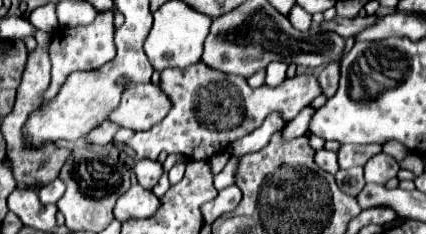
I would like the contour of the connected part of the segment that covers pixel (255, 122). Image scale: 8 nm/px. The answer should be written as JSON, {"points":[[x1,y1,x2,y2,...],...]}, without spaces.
{"points":[[203,62,185,70,161,72,161,88,173,100,173,108,151,130,137,132,129,142,125,142,137,160,157,160,163,150,167,154,185,154,193,160,209,160,213,154,229,148,231,142,259,128,271,112,281,112,287,120,291,120,303,106,311,104,321,94,321,86,317,86,315,76,285,78,285,82,277,88,251,88,245,78,217,72]]}

